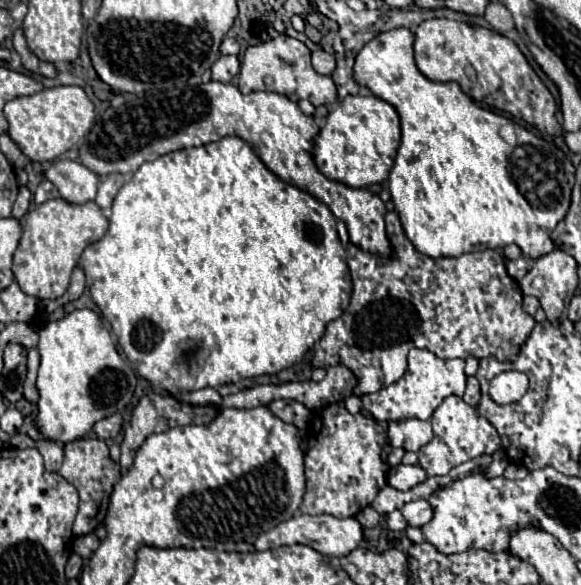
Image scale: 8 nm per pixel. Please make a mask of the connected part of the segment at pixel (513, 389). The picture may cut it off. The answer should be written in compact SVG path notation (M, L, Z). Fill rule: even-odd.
M506 371L490 381L490 397L498 405L518 401L528 391L528 377L520 371Z

